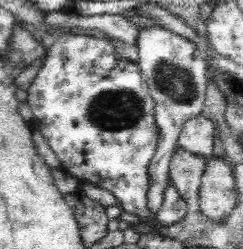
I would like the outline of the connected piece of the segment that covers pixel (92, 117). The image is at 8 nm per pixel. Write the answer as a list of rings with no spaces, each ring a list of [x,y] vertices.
[[[60,32],[47,49],[40,70],[27,90],[27,104],[34,113],[32,126],[40,131],[44,140],[61,162],[61,169],[80,183],[104,188],[118,199],[121,209],[136,214],[143,222],[156,226],[148,209],[147,193],[150,190],[150,162],[158,150],[160,134],[155,120],[154,99],[142,81],[136,63],[116,56],[112,41],[90,35]]]

